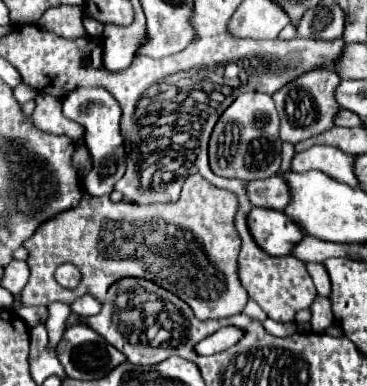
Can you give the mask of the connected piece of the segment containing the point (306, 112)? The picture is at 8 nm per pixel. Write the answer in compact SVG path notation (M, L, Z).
M316 67L314 71L308 71L306 75L300 75L300 79L294 79L294 83L286 83L282 91L276 91L272 95L278 115L280 115L280 137L282 141L298 143L302 139L314 137L326 129L330 129L332 117L338 113L340 105L334 101L334 89L340 83L340 77L328 69L328 67Z

